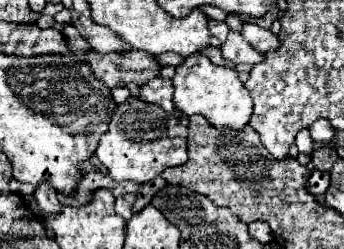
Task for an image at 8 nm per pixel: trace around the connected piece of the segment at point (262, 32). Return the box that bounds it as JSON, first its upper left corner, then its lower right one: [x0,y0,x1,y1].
[241,24,280,52]

